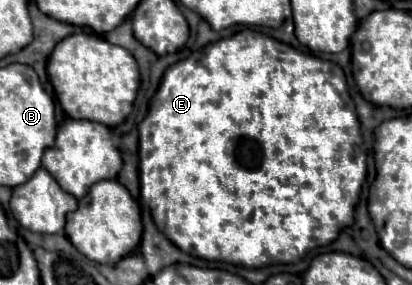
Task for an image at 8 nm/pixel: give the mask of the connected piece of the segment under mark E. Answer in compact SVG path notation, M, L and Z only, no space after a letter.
M250 28L240 30L240 32L236 32L236 34L230 36L230 38L224 38L224 40L218 40L218 42L212 42L212 44L204 46L204 48L200 50L200 58L188 58L188 60L182 60L182 62L172 64L172 66L164 72L164 78L162 78L162 82L160 82L160 88L158 88L158 92L156 92L154 98L152 98L150 110L148 110L146 118L138 124L138 132L140 132L140 144L138 144L138 156L140 156L140 200L144 200L144 202L150 206L152 218L154 218L158 230L160 230L162 234L166 234L180 250L184 250L184 252L188 252L188 254L200 256L200 258L204 258L204 260L222 260L222 262L230 262L230 264L242 264L242 266L248 266L248 268L270 266L270 264L276 264L276 262L280 262L280 264L290 264L290 262L300 260L308 250L314 250L314 248L318 248L318 246L326 246L326 244L330 244L332 240L336 240L338 234L340 234L340 230L346 228L346 226L350 226L350 224L354 222L354 206L356 206L356 202L358 202L362 184L364 184L364 180L366 180L367 174L369 173L367 168L368 162L374 161L373 152L366 151L366 148L362 148L362 146L354 146L354 148L346 146L346 148L344 148L344 144L362 144L362 138L360 138L360 122L358 121L358 116L356 116L356 108L354 108L354 102L352 102L352 98L350 98L350 94L348 94L342 68L336 66L336 64L332 64L332 62L324 62L324 60L320 60L320 58L316 58L316 56L298 52L296 48L292 48L292 46L288 46L288 44L284 44L284 42L278 42L278 40L276 40L276 46L274 46L274 40L272 40L270 36L264 36L264 34L260 34L260 32L256 32L256 30L250 30Z

